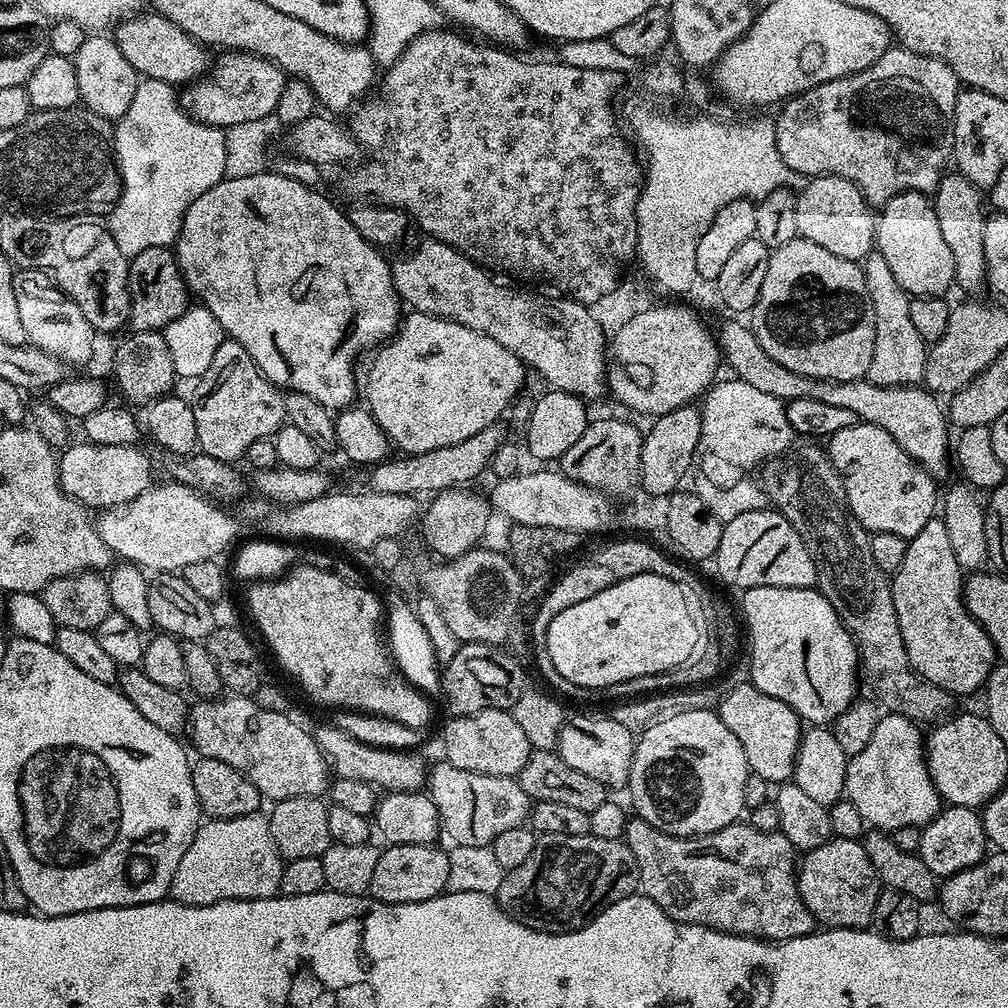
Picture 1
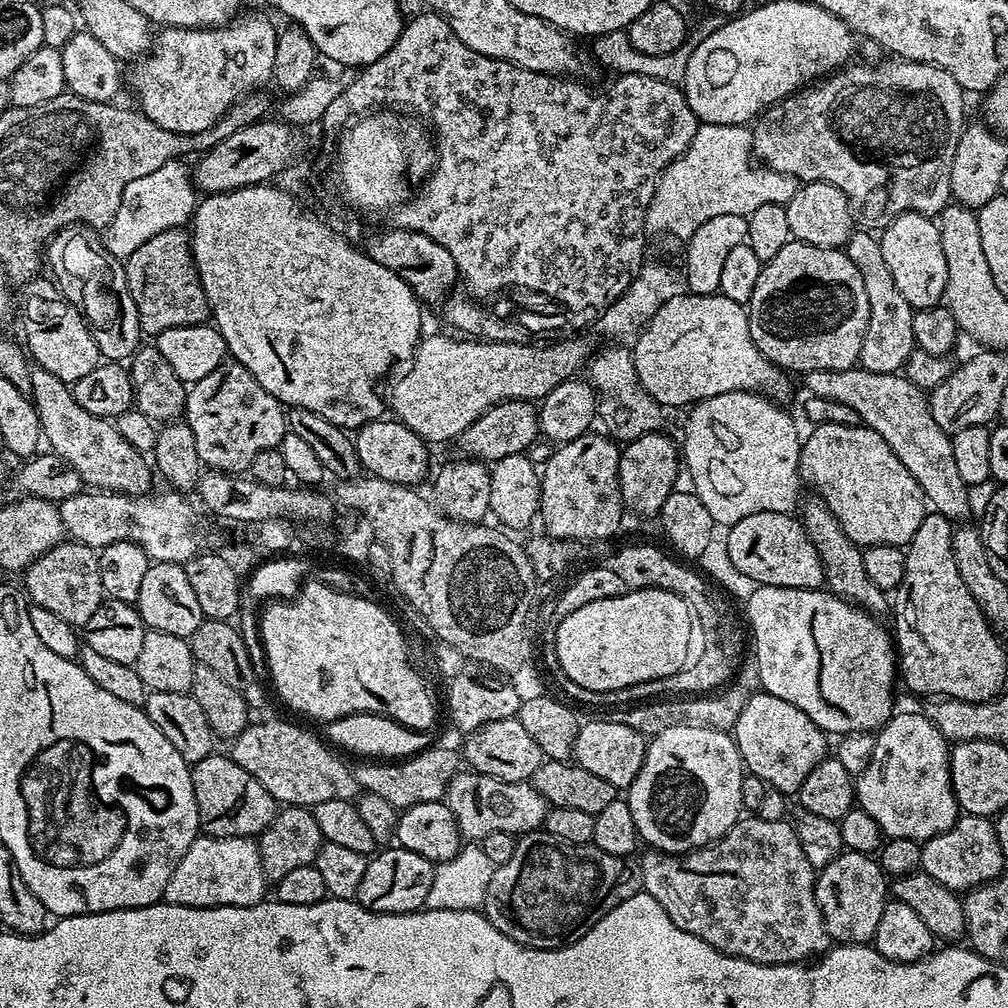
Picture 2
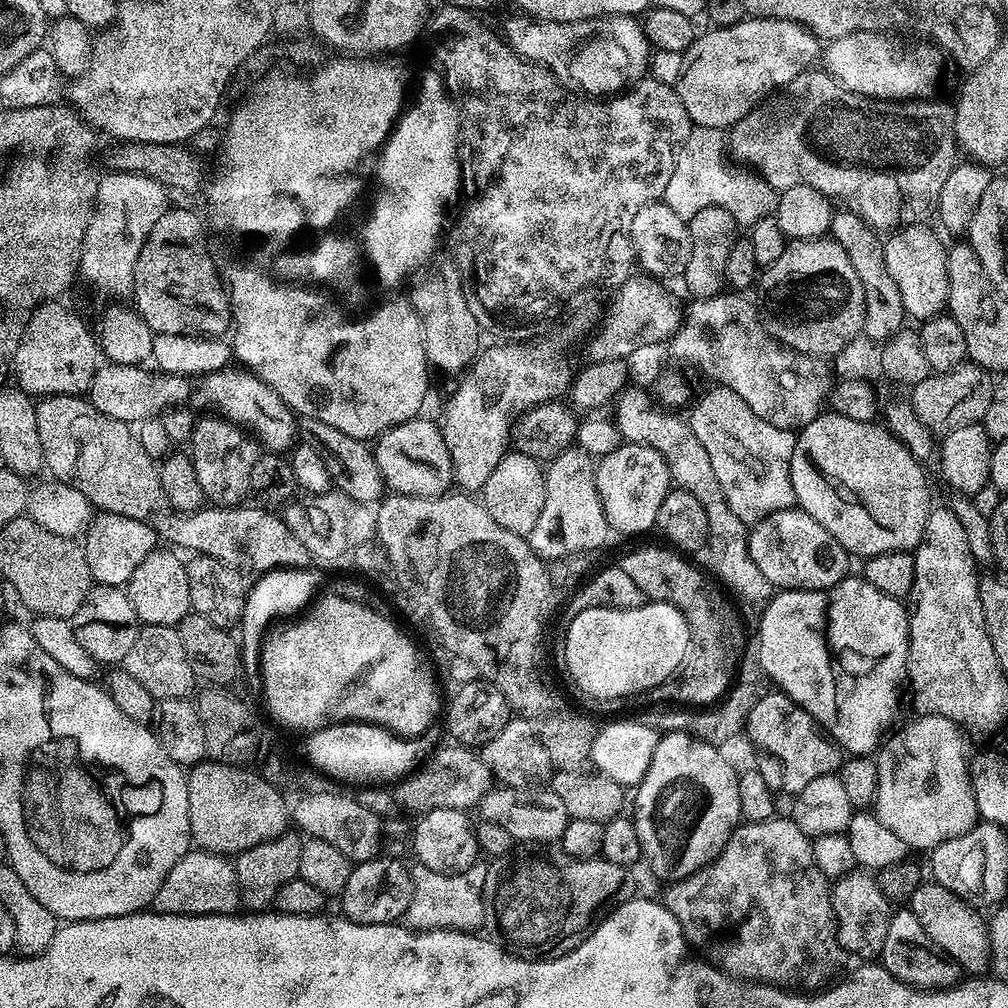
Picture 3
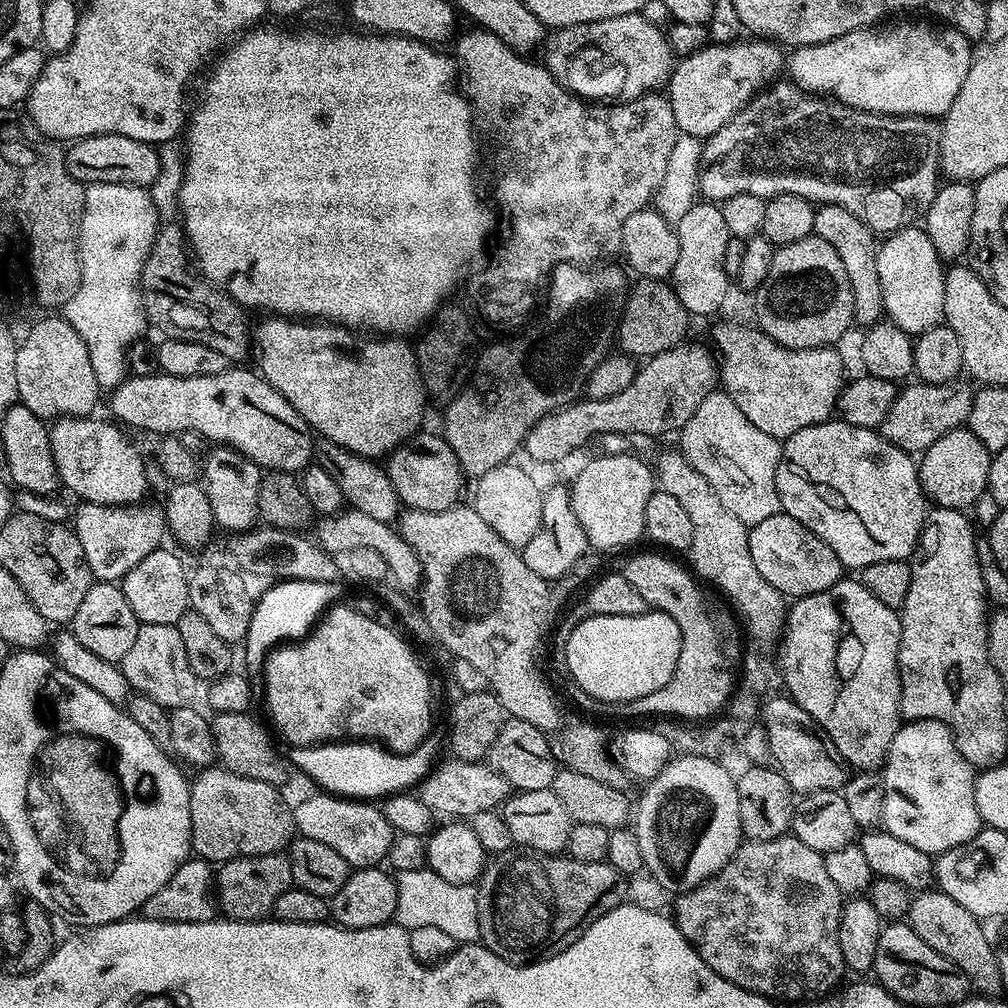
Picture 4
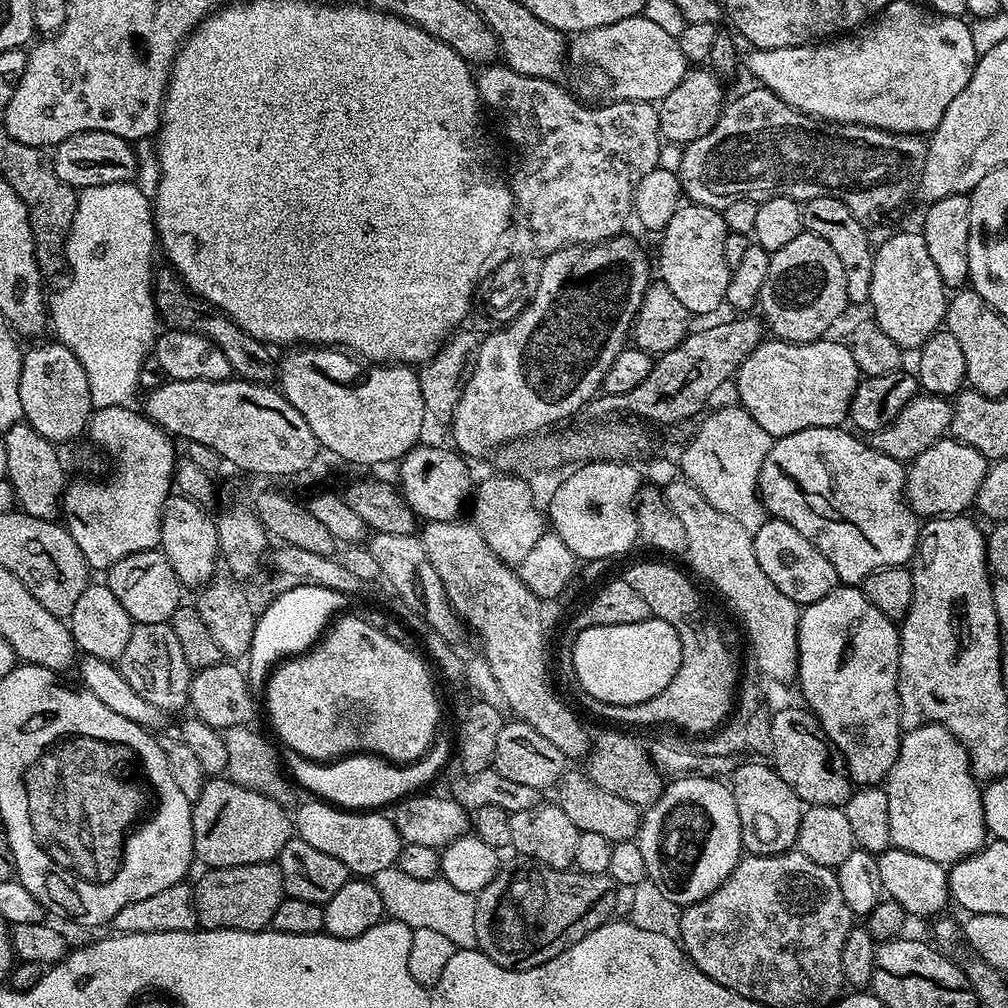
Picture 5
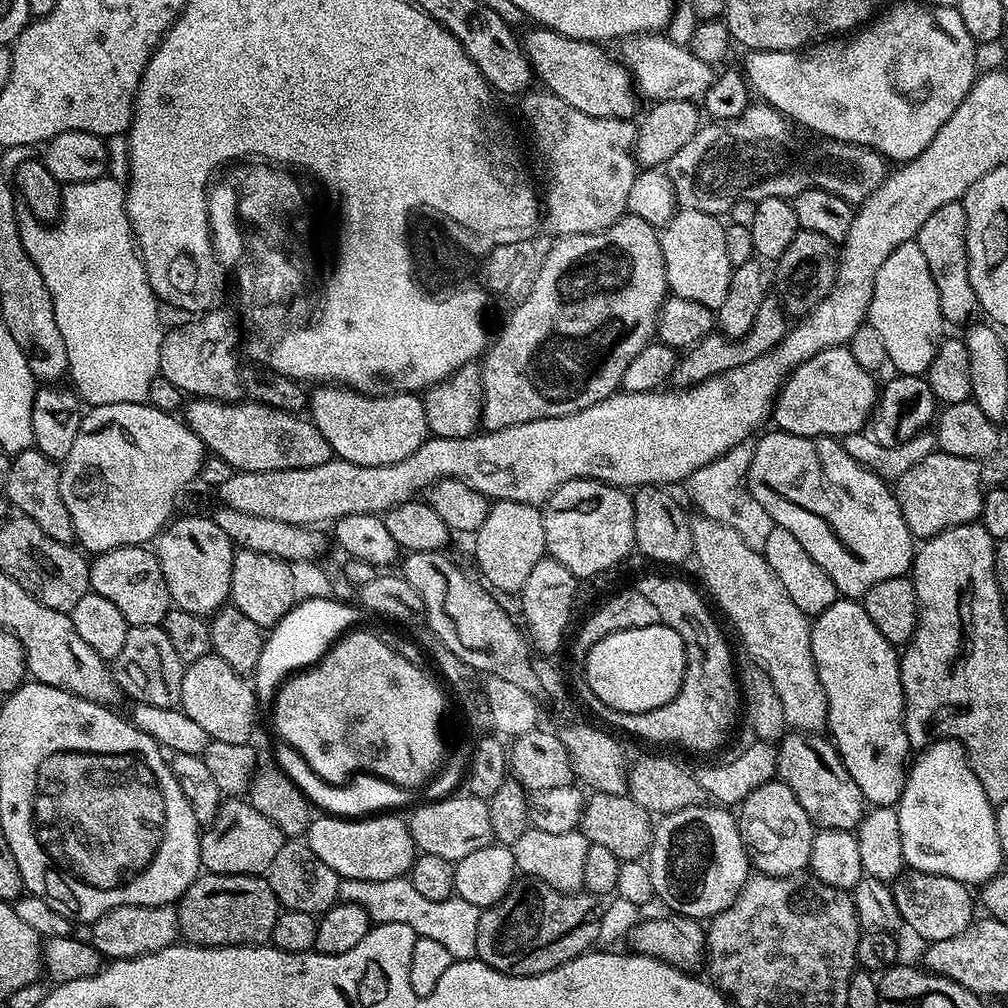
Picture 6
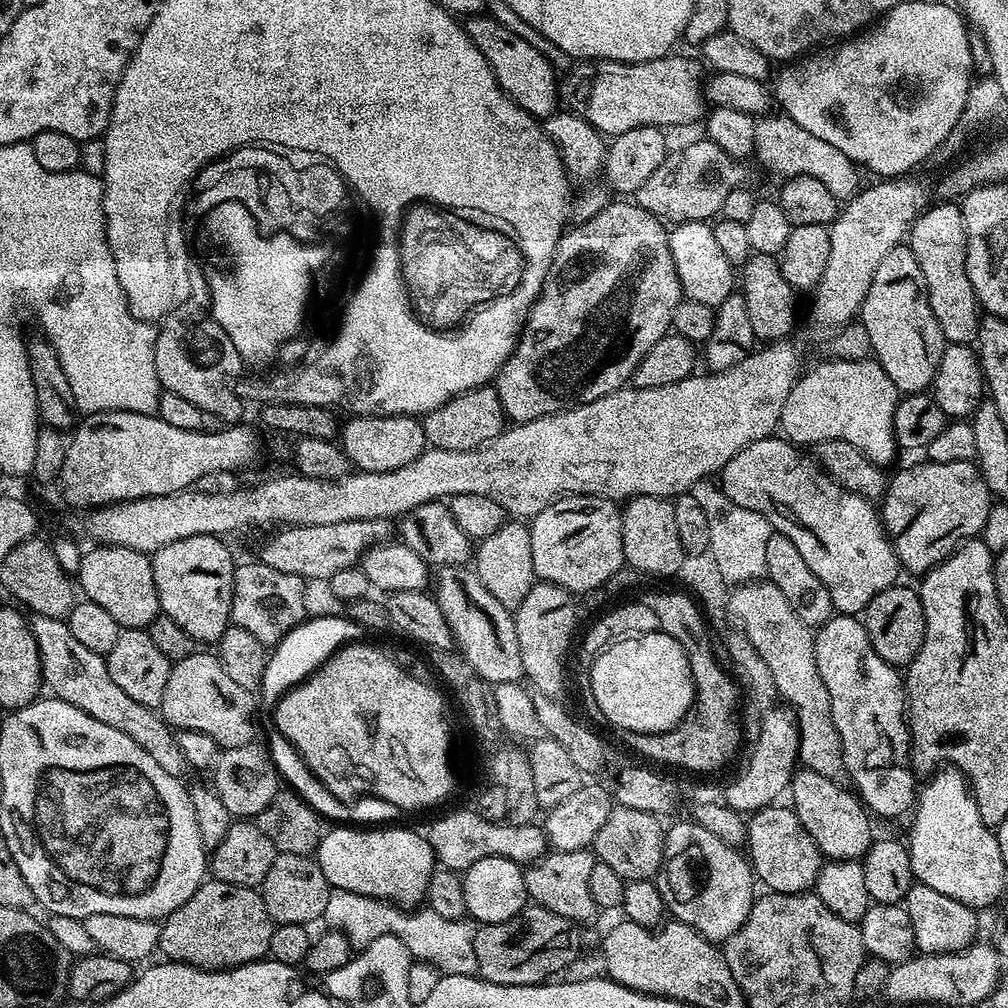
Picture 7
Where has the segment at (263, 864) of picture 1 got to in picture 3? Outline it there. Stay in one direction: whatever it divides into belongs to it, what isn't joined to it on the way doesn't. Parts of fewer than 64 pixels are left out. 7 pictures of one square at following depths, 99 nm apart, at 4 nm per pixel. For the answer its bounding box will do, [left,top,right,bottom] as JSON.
[151,850,242,916]

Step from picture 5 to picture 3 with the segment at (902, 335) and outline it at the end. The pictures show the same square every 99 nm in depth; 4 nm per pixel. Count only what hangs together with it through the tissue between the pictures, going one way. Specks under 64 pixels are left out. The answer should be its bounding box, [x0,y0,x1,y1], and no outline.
[884,226,948,322]

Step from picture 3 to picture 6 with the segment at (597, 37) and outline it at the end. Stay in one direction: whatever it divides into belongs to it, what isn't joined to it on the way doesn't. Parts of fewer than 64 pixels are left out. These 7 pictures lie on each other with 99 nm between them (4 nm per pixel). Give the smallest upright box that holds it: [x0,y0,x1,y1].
[618,34,718,102]

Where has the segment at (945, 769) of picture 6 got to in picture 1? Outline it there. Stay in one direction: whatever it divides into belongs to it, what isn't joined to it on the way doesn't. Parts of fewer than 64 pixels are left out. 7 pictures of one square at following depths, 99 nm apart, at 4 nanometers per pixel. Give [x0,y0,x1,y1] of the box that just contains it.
[844,715,940,834]

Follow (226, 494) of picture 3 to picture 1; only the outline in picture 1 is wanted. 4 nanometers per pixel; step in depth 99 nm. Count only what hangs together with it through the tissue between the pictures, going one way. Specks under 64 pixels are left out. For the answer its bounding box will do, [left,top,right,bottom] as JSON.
[190,338,285,462]

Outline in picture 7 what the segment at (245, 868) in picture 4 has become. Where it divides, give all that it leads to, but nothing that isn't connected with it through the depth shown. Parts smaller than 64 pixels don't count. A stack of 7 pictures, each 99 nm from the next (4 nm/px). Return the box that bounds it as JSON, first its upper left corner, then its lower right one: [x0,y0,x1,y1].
[159,878,273,970]

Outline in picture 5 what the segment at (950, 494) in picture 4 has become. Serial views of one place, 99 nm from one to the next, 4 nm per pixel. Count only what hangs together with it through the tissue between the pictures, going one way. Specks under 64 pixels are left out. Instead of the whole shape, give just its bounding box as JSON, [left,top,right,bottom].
[904,438,989,518]

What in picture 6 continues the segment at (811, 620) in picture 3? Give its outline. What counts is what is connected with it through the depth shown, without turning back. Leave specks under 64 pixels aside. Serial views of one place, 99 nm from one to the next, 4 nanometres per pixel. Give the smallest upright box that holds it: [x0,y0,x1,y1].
[811,598,910,808]

